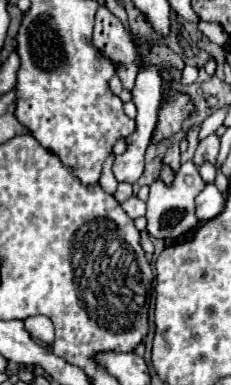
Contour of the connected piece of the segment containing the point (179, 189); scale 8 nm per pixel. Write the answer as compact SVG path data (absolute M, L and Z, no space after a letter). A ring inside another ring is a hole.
M184 162L180 166L180 170L176 172L176 180L172 186L166 186L160 180L154 180L150 184L150 198L148 198L148 210L146 210L146 220L148 226L146 230L150 232L152 238L164 238L166 242L174 242L178 240L182 234L190 232L192 228L198 226L196 214L194 214L194 198L198 196L198 192L206 186L206 182L200 178L194 162Z

